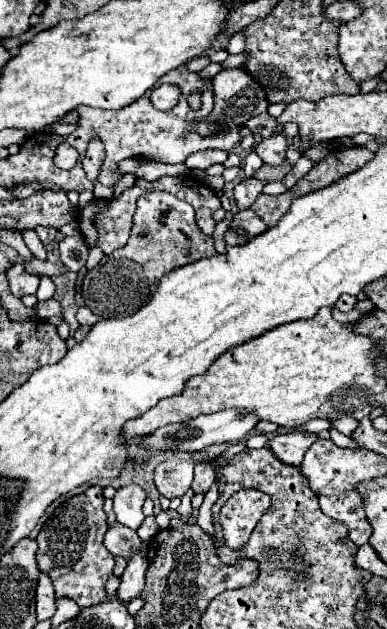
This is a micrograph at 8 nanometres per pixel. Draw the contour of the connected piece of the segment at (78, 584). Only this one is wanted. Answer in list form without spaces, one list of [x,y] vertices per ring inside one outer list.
[[[91,486],[83,494],[59,504],[37,534],[37,566],[55,586],[55,598],[71,598],[79,608],[107,602],[105,582],[113,574],[113,556],[103,546],[107,516],[103,512],[103,490]]]

